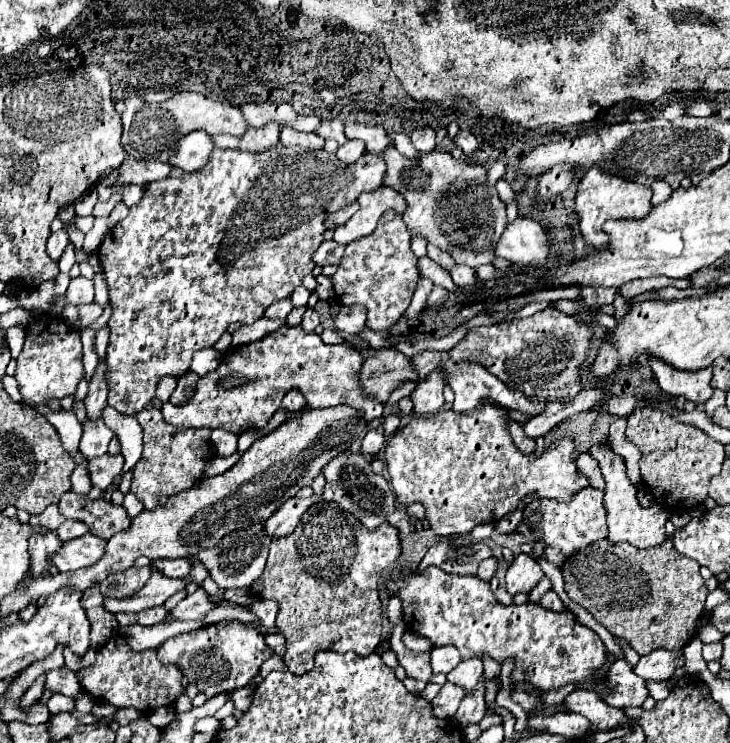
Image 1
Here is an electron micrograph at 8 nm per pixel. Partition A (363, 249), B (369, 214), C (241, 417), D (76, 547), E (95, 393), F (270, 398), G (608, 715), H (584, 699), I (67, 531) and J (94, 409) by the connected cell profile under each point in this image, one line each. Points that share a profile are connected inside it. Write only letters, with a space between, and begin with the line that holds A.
A
B
C F
D
E J
G H
I

